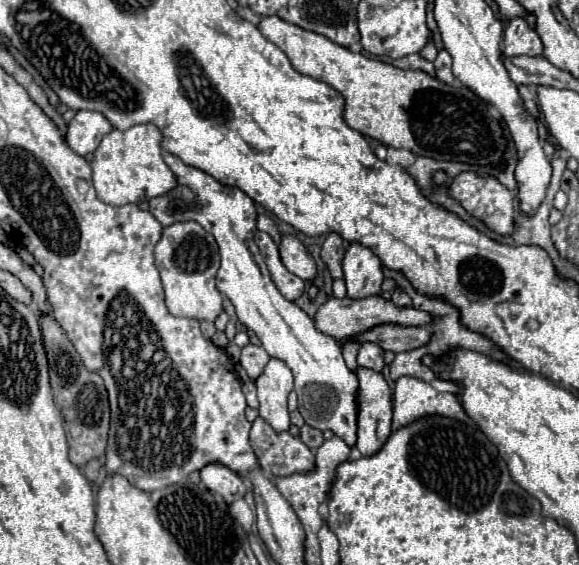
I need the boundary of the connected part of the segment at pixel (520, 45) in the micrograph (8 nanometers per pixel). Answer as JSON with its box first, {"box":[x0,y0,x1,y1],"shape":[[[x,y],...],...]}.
{"box":[504,16,544,56],"shape":[[[522,16],[512,18],[506,24],[506,30],[504,30],[504,54],[506,56],[520,56],[520,54],[540,56],[542,50],[544,46],[536,30],[530,28],[530,24]]]}

